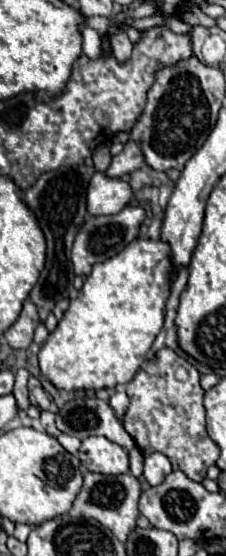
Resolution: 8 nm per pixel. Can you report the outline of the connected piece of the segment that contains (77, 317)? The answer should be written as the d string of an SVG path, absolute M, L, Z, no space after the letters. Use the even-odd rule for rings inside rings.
M135 239L115 257L95 263L77 299L41 345L41 375L65 391L99 391L129 383L163 327L169 287L171 259L163 241Z

